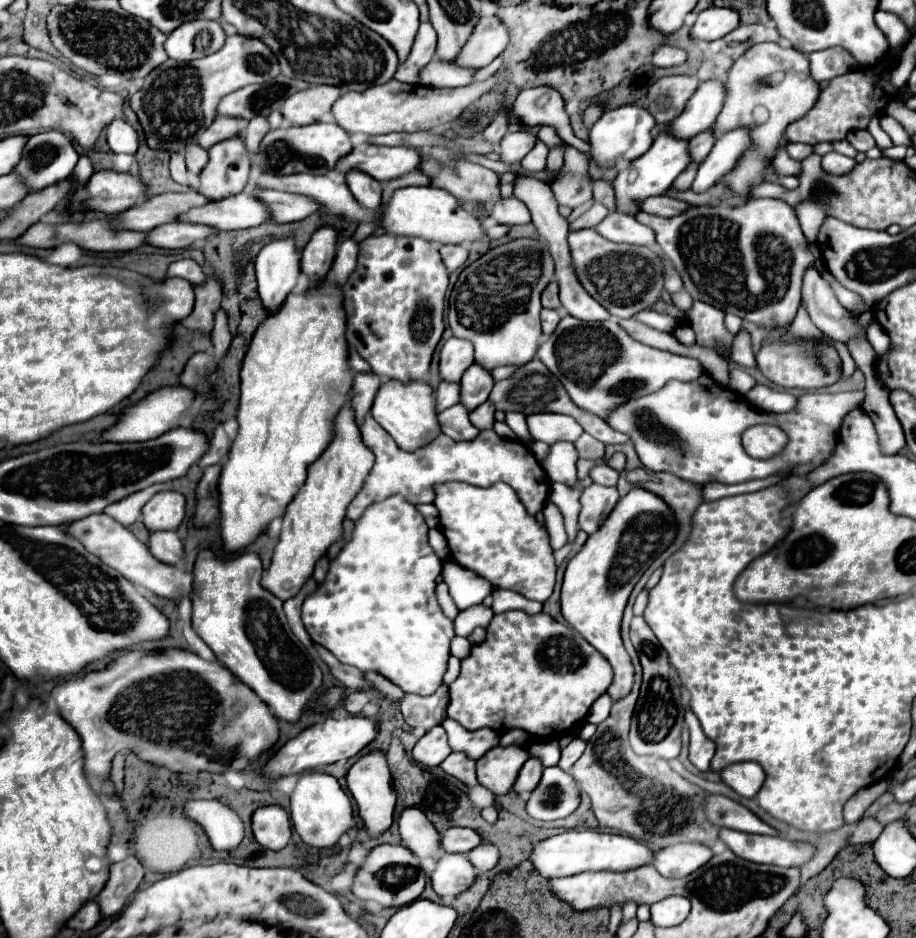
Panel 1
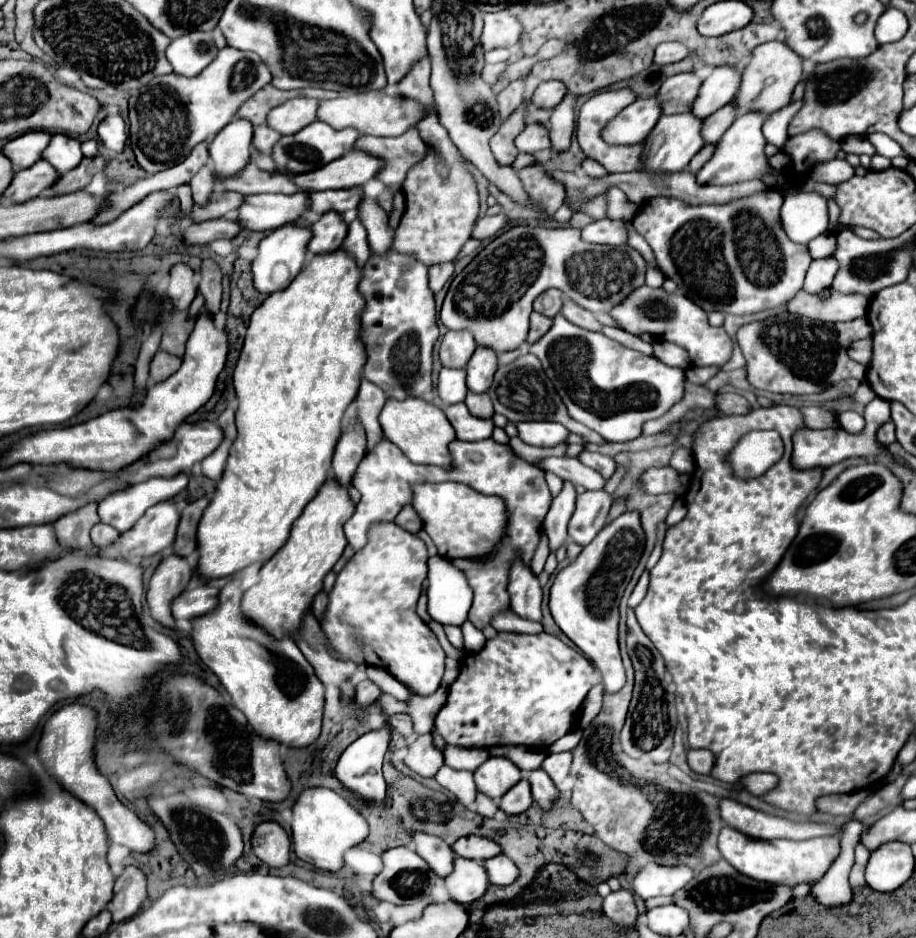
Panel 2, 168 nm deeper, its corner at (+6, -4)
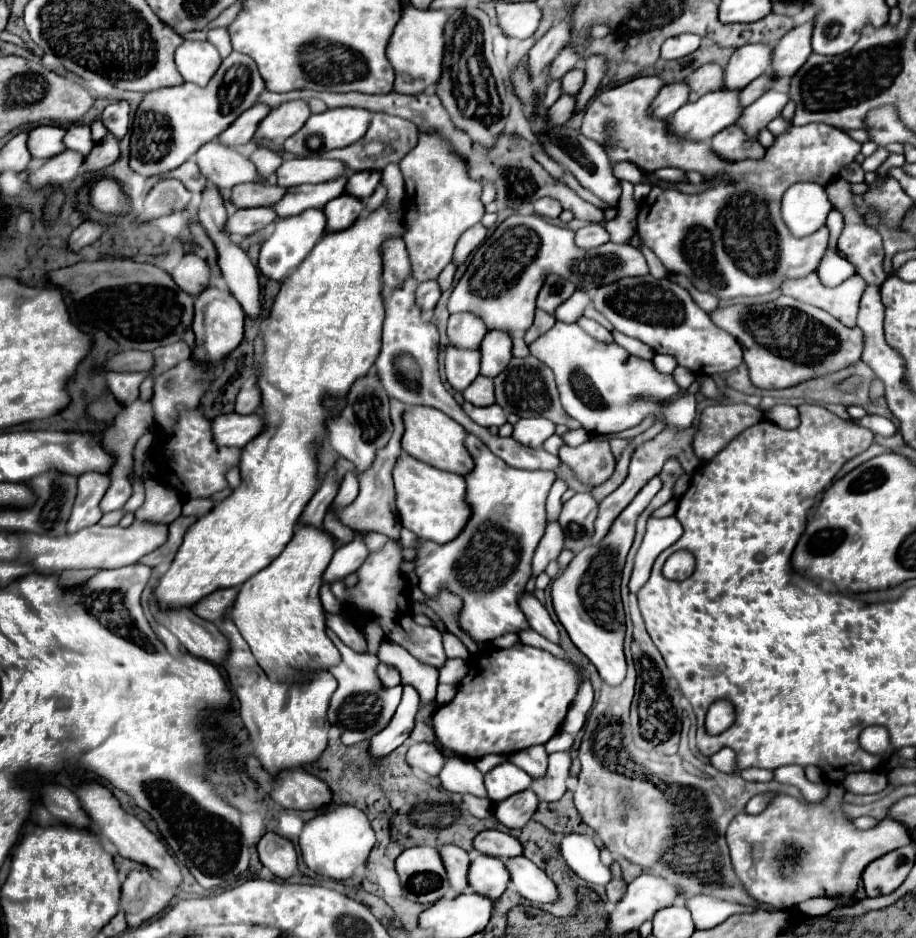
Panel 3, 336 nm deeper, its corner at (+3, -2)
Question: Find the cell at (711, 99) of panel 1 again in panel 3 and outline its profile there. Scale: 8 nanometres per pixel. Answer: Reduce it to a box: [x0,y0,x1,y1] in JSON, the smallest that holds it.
[724,44,772,88]

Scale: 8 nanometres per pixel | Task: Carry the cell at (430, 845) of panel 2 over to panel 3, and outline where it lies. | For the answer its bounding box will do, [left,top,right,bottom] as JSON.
[440,846,470,892]

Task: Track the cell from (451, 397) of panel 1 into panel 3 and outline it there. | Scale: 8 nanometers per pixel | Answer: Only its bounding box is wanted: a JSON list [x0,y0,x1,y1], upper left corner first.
[446,346,480,392]

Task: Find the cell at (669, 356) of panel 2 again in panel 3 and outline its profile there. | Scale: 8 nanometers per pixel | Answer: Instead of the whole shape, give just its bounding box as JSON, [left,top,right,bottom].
[652,354,676,374]

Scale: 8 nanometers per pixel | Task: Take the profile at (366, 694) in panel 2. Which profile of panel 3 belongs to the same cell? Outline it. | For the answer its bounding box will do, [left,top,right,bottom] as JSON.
[378,664,400,686]

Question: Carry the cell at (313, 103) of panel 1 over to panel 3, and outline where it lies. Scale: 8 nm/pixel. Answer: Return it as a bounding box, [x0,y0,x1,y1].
[256,100,310,142]

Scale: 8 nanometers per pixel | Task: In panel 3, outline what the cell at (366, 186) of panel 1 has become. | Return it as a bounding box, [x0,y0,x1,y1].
[382,238,412,290]

